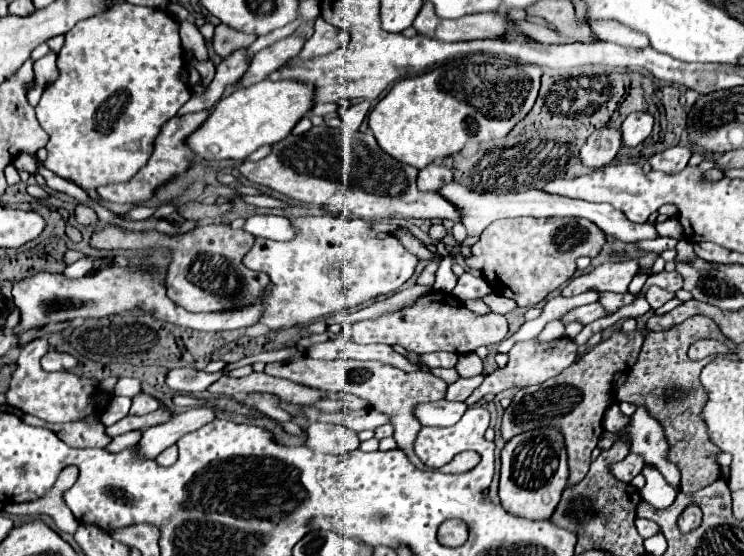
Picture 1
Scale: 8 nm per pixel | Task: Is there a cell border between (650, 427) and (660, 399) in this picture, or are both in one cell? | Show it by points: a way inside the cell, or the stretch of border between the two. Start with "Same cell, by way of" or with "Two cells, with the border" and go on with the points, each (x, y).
Two cells, with the border (637, 407), (645, 406), (648, 412), (664, 427), (666, 438), (669, 440), (670, 445), (669, 459), (678, 465), (681, 472), (681, 489)

